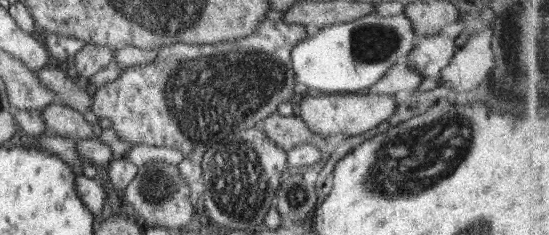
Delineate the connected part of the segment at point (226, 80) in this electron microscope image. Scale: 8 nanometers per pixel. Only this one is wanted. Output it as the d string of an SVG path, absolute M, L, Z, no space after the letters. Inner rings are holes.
M265 19L257 28L254 35L245 36L243 39L225 40L223 43L176 43L173 45L161 46L158 51L159 54L153 61L145 65L136 65L127 67L122 74L115 80L107 85L101 86L97 89L95 95L92 97L93 104L92 110L100 119L109 118L112 122L112 129L117 130L117 135L121 141L133 143L133 145L152 145L155 147L168 147L179 150L183 153L183 158L192 160L193 162L201 162L201 156L212 148L215 144L221 143L230 135L252 128L259 122L265 120L265 117L271 113L275 113L277 105L285 101L296 98L293 89L296 86L295 71L291 60L291 52L293 48L307 38L308 35L303 25L293 25L283 21L272 22Z

